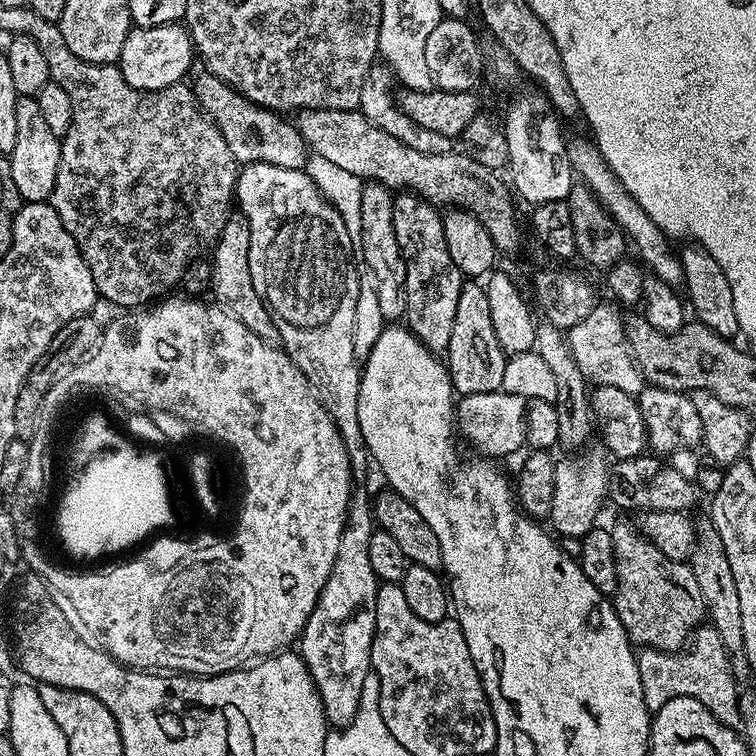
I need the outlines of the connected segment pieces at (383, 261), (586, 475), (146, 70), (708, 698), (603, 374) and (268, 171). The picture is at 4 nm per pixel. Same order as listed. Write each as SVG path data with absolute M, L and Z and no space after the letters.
M365 183L362 187L362 210L360 211L360 234L358 256L369 268L373 288L378 290L378 303L385 321L396 322L406 310L406 262L402 250L398 250L398 238L394 238L394 192L393 189Z
M581 451L573 460L556 460L554 470L554 502L550 506L548 520L563 536L585 536L591 528L597 527L600 507L606 504L608 495L609 461L605 453Z
M183 23L163 24L138 28L133 26L128 31L126 42L122 42L122 54L118 67L122 78L134 86L139 92L157 92L172 84L179 84L185 79L184 75L192 68L194 60L194 45L192 36Z
M656 648L643 649L637 655L636 665L642 678L642 694L649 710L661 708L670 698L689 696L700 698L713 714L724 724L735 725L738 720L738 696L728 689L728 676L722 669L708 672L700 680L700 660L689 650L659 652Z
M603 306L593 308L585 320L579 320L574 327L567 329L566 343L578 369L593 385L618 386L618 390L635 397L639 397L640 391L646 387L644 376L632 360L626 339L626 324L624 328L614 309Z
M273 164L243 165L236 178L234 200L250 230L250 278L272 314L275 335L280 335L284 351L304 372L335 422L348 447L353 473L360 474L366 449L358 426L362 368L354 354L354 314L358 314L362 276L356 273L354 237L348 233L342 214L334 210L304 170L286 170Z

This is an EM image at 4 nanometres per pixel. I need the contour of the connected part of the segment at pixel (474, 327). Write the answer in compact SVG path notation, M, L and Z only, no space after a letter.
M464 282L460 285L458 314L454 314L454 330L450 330L447 356L446 367L452 378L452 387L461 397L495 392L500 388L506 357L502 346L498 346L498 334L494 334L488 290L483 283Z

